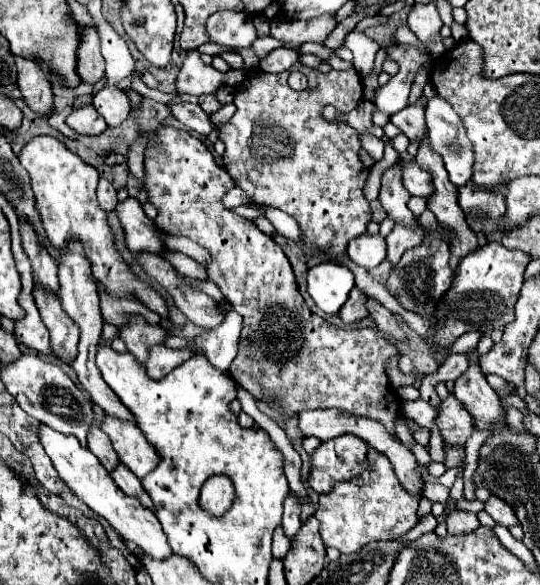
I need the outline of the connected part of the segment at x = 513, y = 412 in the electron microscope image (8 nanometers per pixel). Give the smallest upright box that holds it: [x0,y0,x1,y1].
[506,407,524,431]

